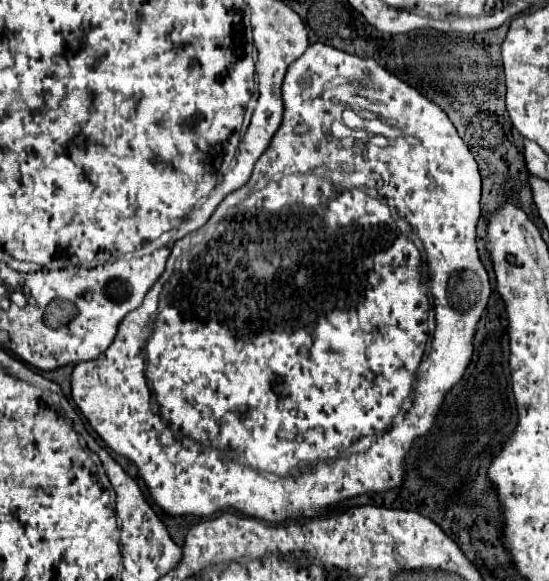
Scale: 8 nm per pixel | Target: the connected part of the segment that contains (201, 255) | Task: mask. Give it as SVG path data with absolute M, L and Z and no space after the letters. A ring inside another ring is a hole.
M320 42L310 44L308 50L296 62L290 64L284 84L282 84L282 100L284 100L284 120L280 124L280 130L274 134L268 148L255 163L250 180L232 193L232 208L230 208L228 216L224 220L220 220L218 224L206 228L206 232L200 236L200 242L194 244L192 248L192 234L178 240L171 250L172 254L169 256L158 282L148 290L142 306L132 310L120 322L116 338L106 348L106 352L102 352L96 360L80 362L80 364L74 364L74 368L72 368L70 388L72 388L72 398L74 398L76 406L80 408L80 412L86 416L86 420L98 432L98 436L106 442L106 446L110 446L116 454L120 454L136 464L138 474L144 480L152 500L166 514L172 514L172 516L194 516L194 514L212 516L218 510L234 508L246 516L254 516L264 522L284 522L284 520L316 518L322 514L326 516L328 512L338 510L350 498L370 494L370 492L386 492L386 490L400 488L400 484L404 482L404 474L406 474L406 468L404 468L406 456L414 448L416 438L430 432L430 428L434 426L434 422L442 410L446 394L462 380L462 376L472 360L476 324L490 298L488 274L486 274L486 270L478 258L478 250L476 250L476 222L480 216L482 178L478 172L478 164L476 164L474 156L470 154L468 146L458 136L450 118L434 102L424 98L416 88L408 86L406 82L402 82L400 78L396 78L382 66L378 66L372 58L360 58L360 56L342 52L338 48L332 48L332 46L326 46ZM383 117L395 117L396 127L403 128L403 132L406 134L398 136L396 140L390 140L390 144L386 147L371 145L372 142L362 140L363 131L365 134L365 131L368 133L368 128L381 128L381 125L385 127ZM414 120L418 122L418 126L424 126L424 130L422 128L408 130L405 127L405 123L412 123ZM254 204L260 206L260 224L268 224L268 240L264 240L264 228L260 228L260 224L256 224L256 216L252 216ZM398 220L404 220L412 230L398 228ZM179 256L176 268L174 268L176 258ZM167 281L166 286L170 286L170 296L166 298L166 306L156 314L160 290ZM428 295L434 296L436 330L432 334L432 350L426 350L426 354L424 354L426 342L430 338L430 334L428 334L430 298ZM200 312L222 312L226 316L198 316ZM140 348L143 349L145 358L146 378L144 378L144 358L140 354ZM374 366L376 366L378 384L370 384L370 368L374 370ZM400 410L406 412L402 424L398 424L398 420L396 420ZM366 436L376 436L372 446L366 452L346 458L346 450L350 450L352 444L356 444L360 438L366 438ZM304 468L308 469L300 476L298 472Z

